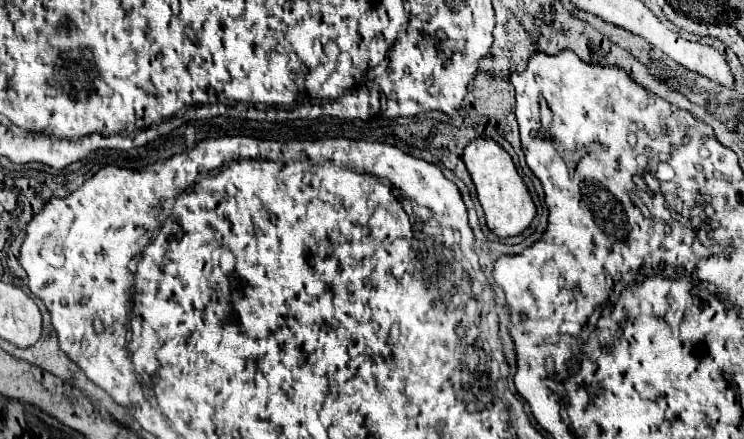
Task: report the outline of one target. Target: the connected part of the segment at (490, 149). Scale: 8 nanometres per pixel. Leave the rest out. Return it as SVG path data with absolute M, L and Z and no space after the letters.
M476 138L464 148L462 160L476 186L476 196L484 208L488 228L496 236L502 236L502 238L520 234L536 216L536 208L534 208L534 202L520 178L520 174L516 172L516 166L514 166L510 154L492 138L484 138L484 140Z

